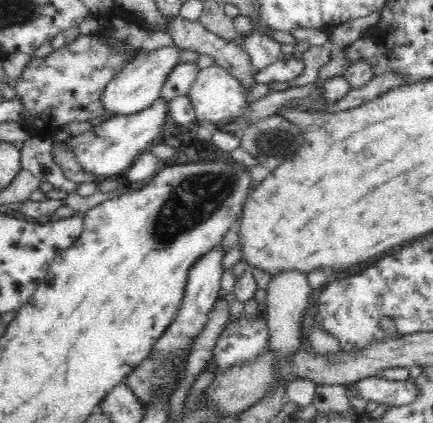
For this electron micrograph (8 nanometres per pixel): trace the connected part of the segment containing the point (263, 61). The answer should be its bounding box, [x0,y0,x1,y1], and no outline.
[243,30,282,73]

